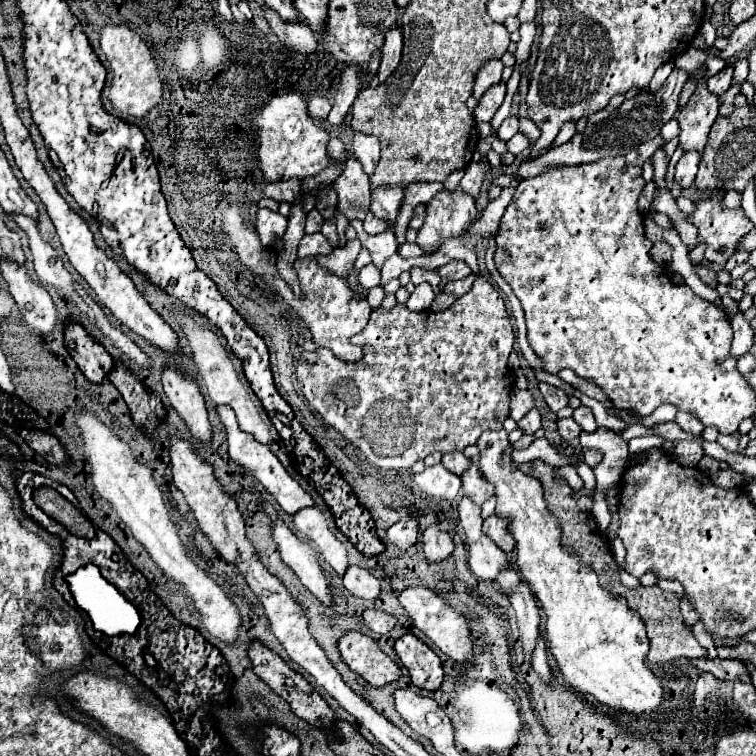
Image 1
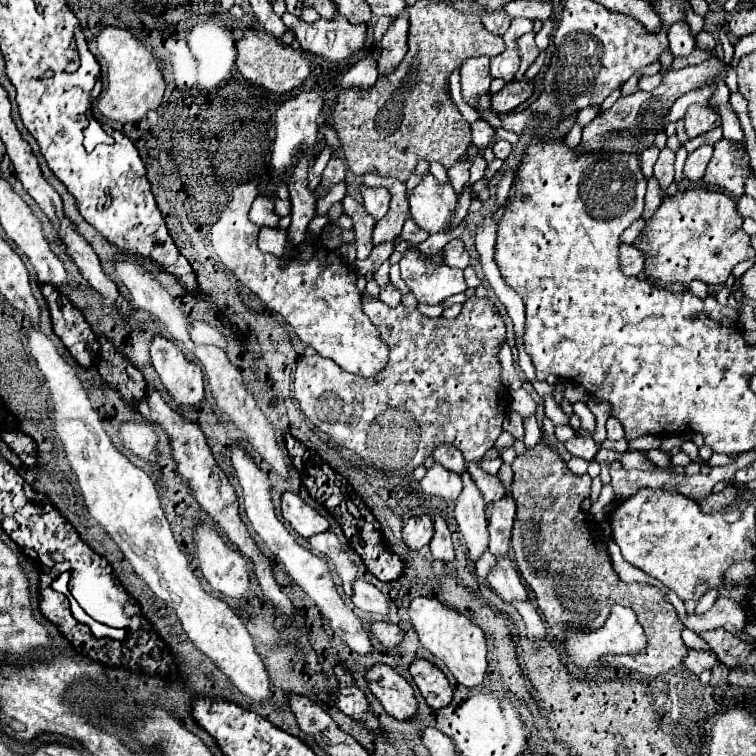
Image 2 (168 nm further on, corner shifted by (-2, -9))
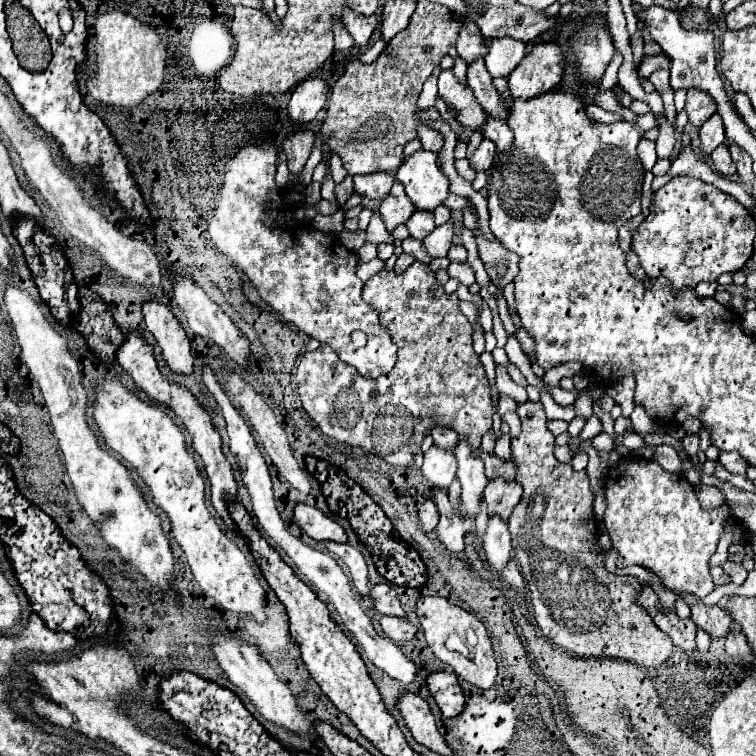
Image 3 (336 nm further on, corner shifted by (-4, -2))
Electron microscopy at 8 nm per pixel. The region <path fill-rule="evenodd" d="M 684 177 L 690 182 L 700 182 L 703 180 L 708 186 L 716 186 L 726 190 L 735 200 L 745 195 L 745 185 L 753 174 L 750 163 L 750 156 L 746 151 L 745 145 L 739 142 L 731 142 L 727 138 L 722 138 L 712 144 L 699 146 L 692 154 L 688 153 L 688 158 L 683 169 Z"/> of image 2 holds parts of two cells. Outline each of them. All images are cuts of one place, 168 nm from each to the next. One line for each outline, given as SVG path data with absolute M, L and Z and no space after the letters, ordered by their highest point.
M722 138L713 144L712 158L702 180L708 186L726 190L735 200L745 195L745 185L753 174L745 145Z
M703 144L694 150L692 154L688 153L688 158L683 169L684 177L690 182L700 182L703 178L703 174L705 174L709 160L712 158L712 153L712 144Z

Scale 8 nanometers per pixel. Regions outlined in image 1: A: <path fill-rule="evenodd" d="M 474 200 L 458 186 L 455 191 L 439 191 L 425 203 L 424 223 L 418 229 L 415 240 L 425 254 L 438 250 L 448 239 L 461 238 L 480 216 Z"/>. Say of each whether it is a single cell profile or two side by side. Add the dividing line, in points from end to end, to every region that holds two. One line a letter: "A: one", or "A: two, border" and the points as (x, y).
A: one

